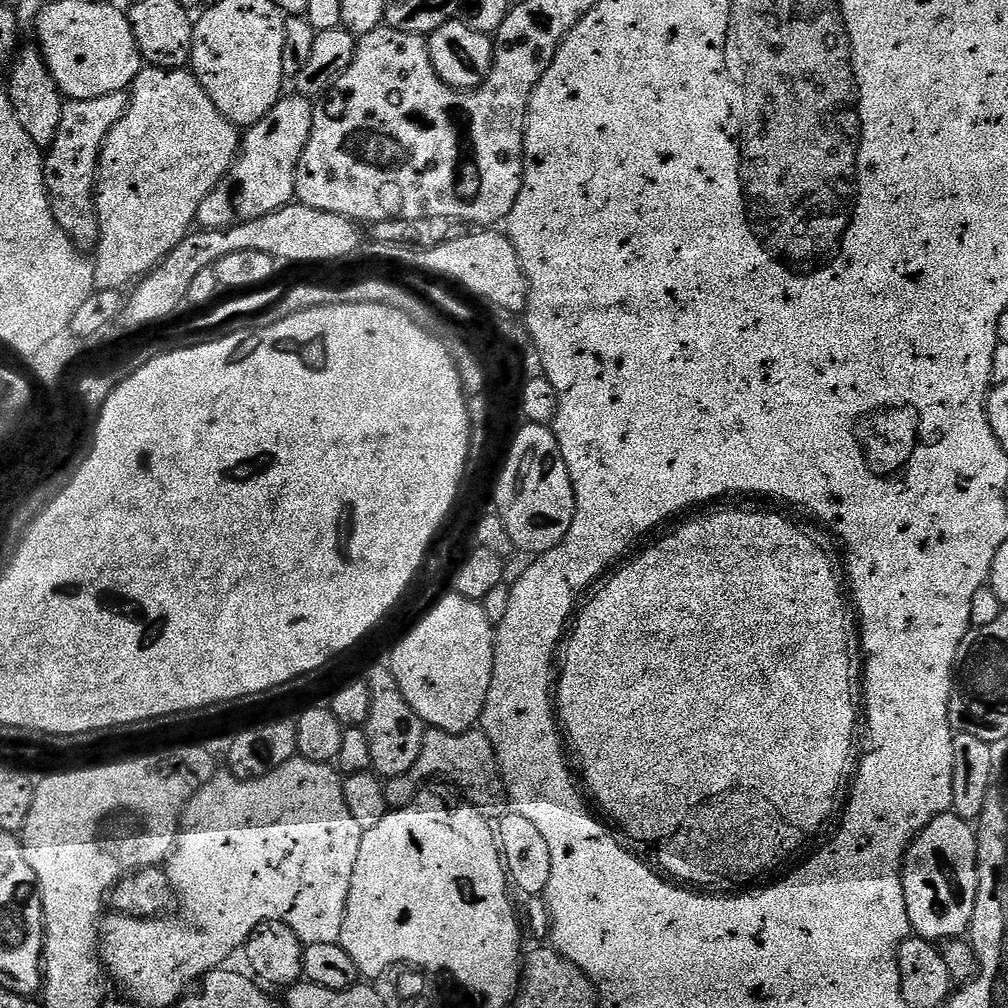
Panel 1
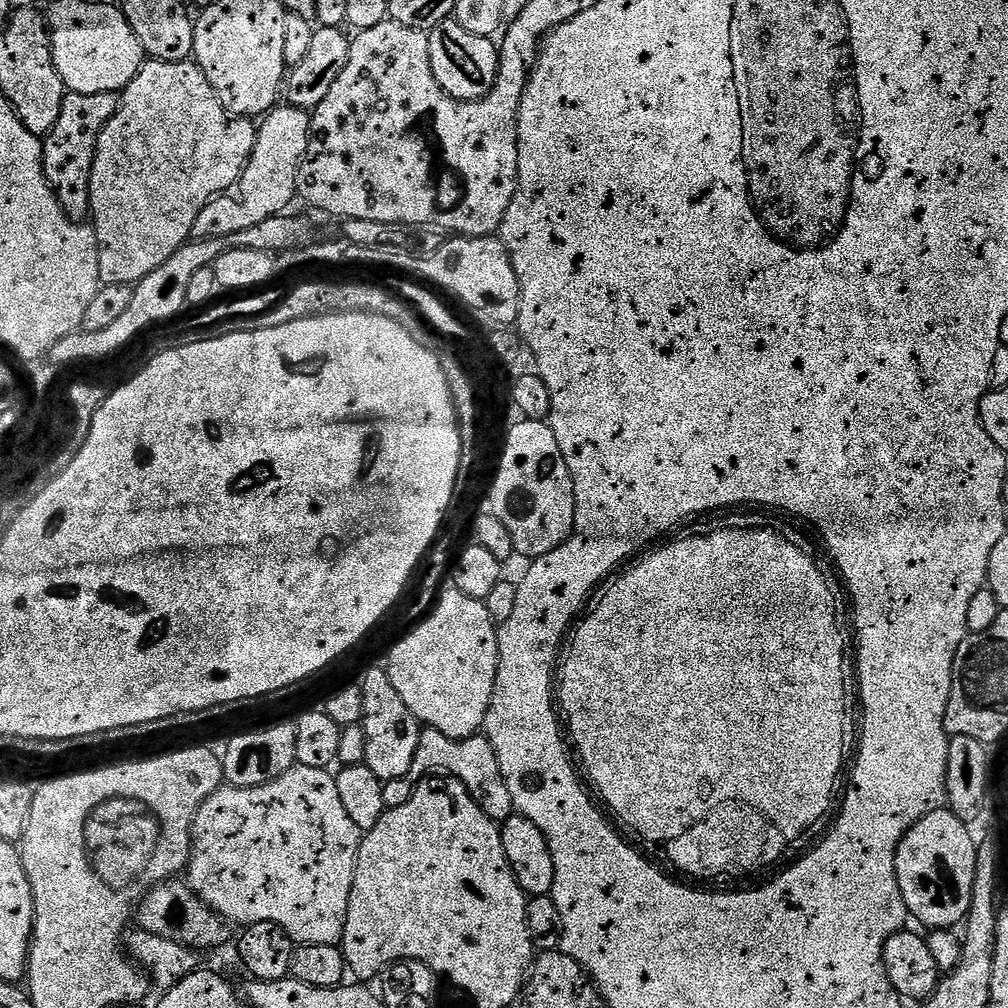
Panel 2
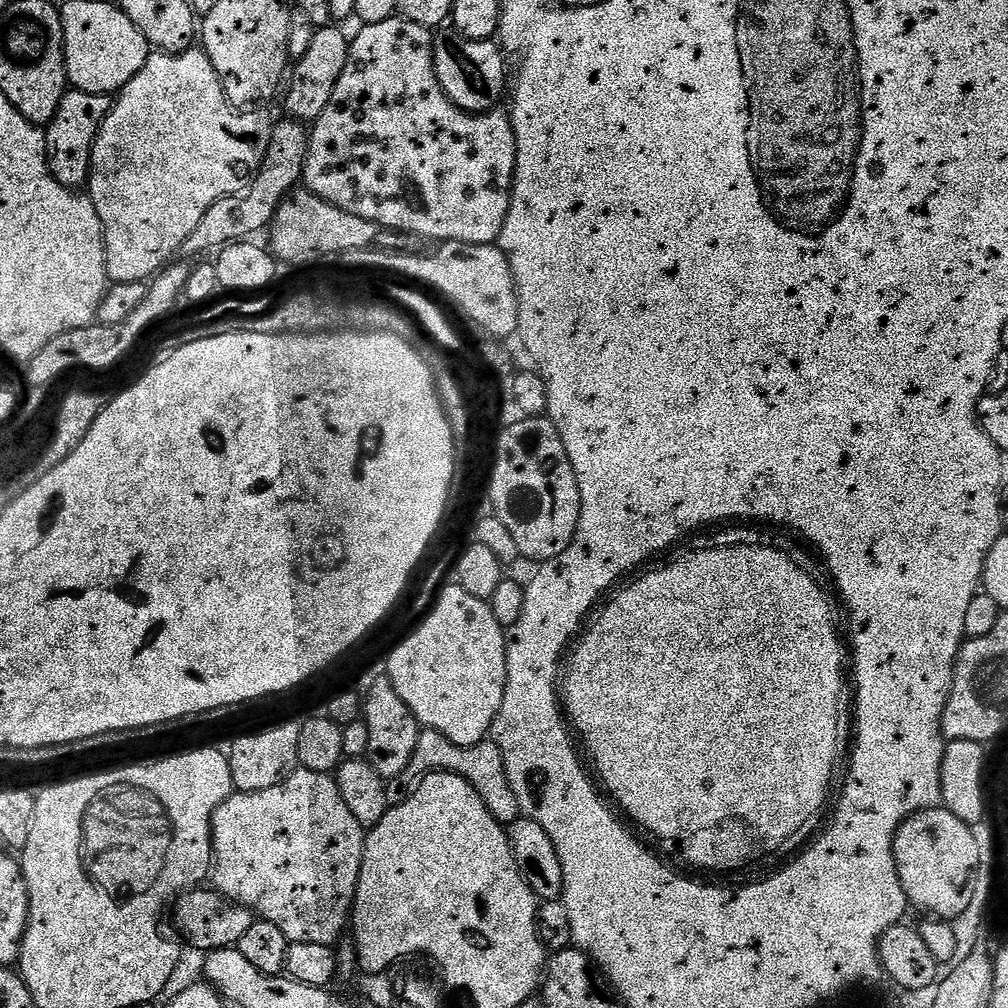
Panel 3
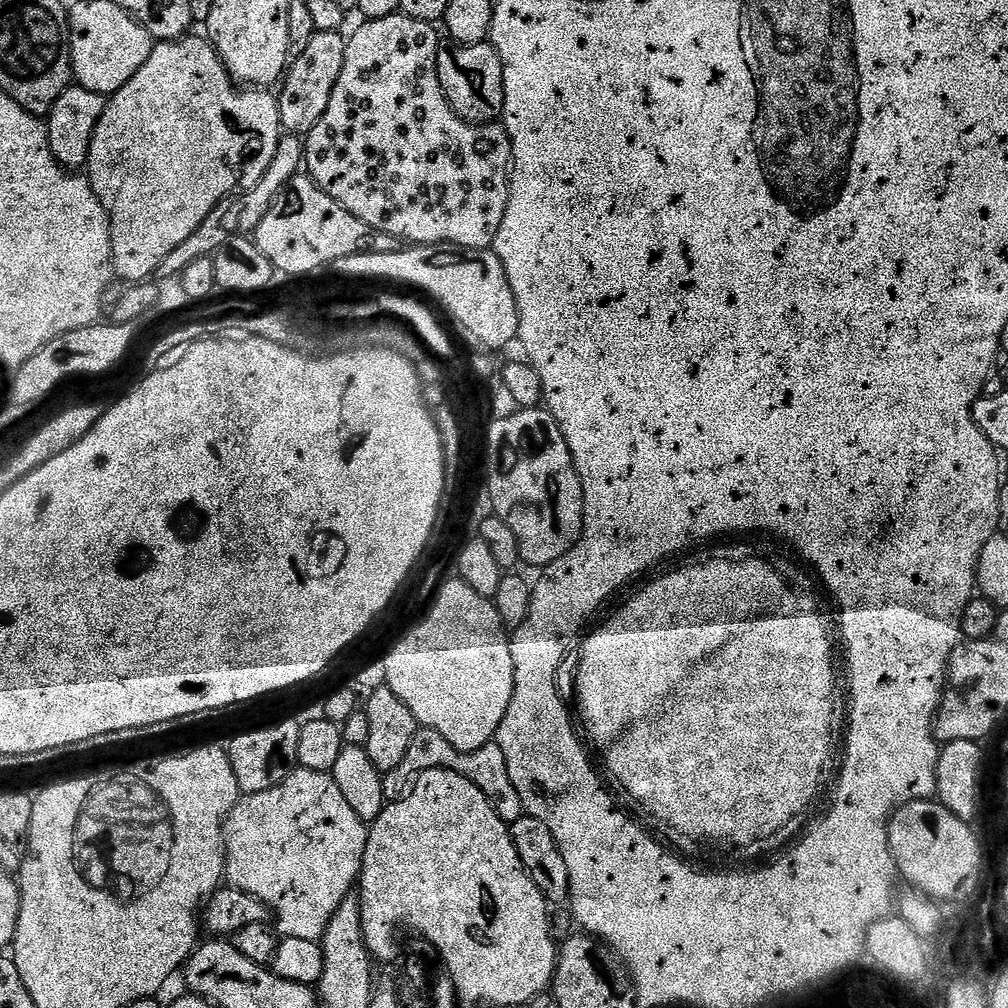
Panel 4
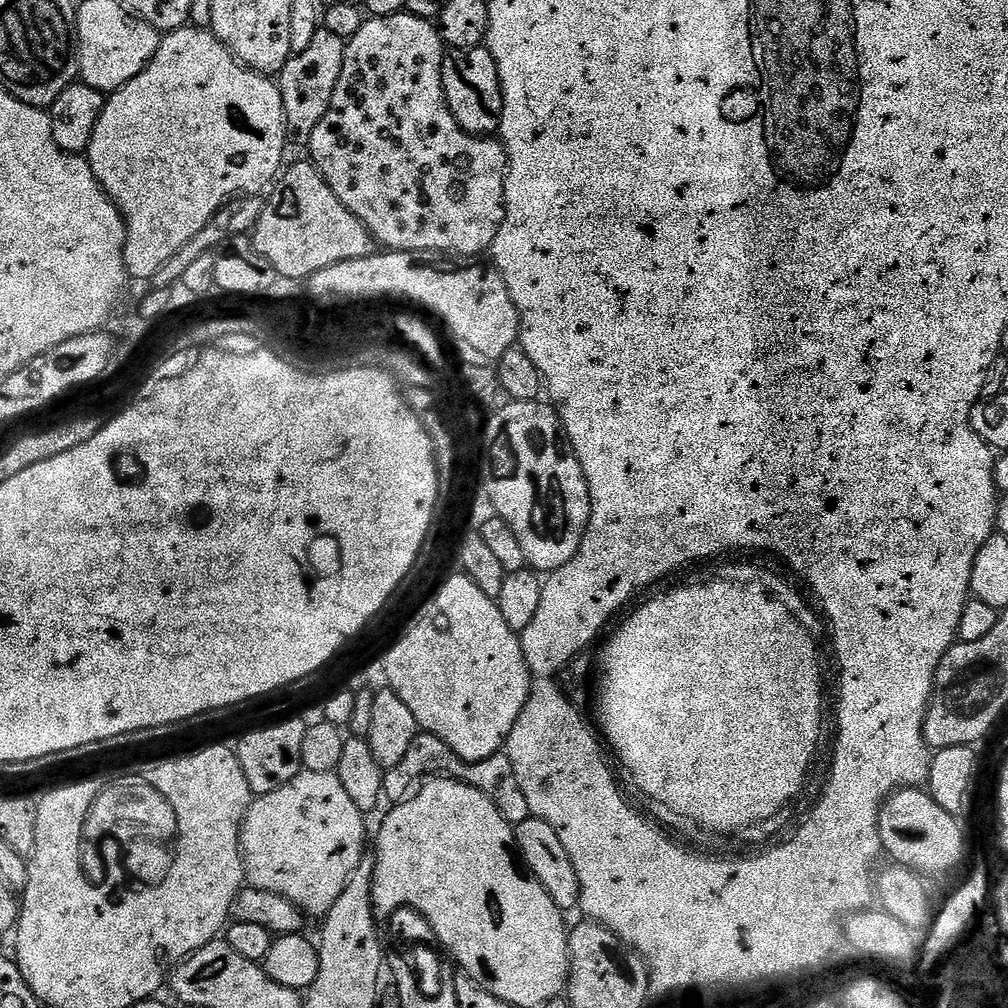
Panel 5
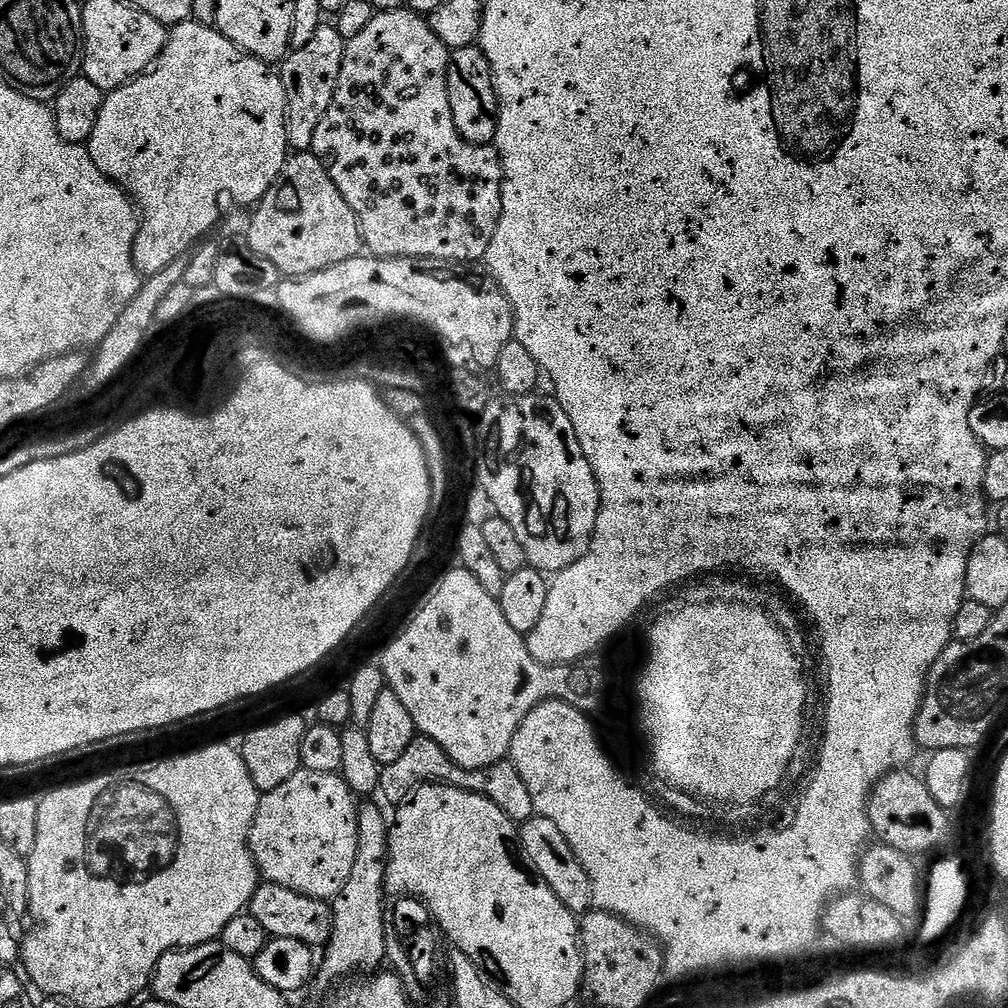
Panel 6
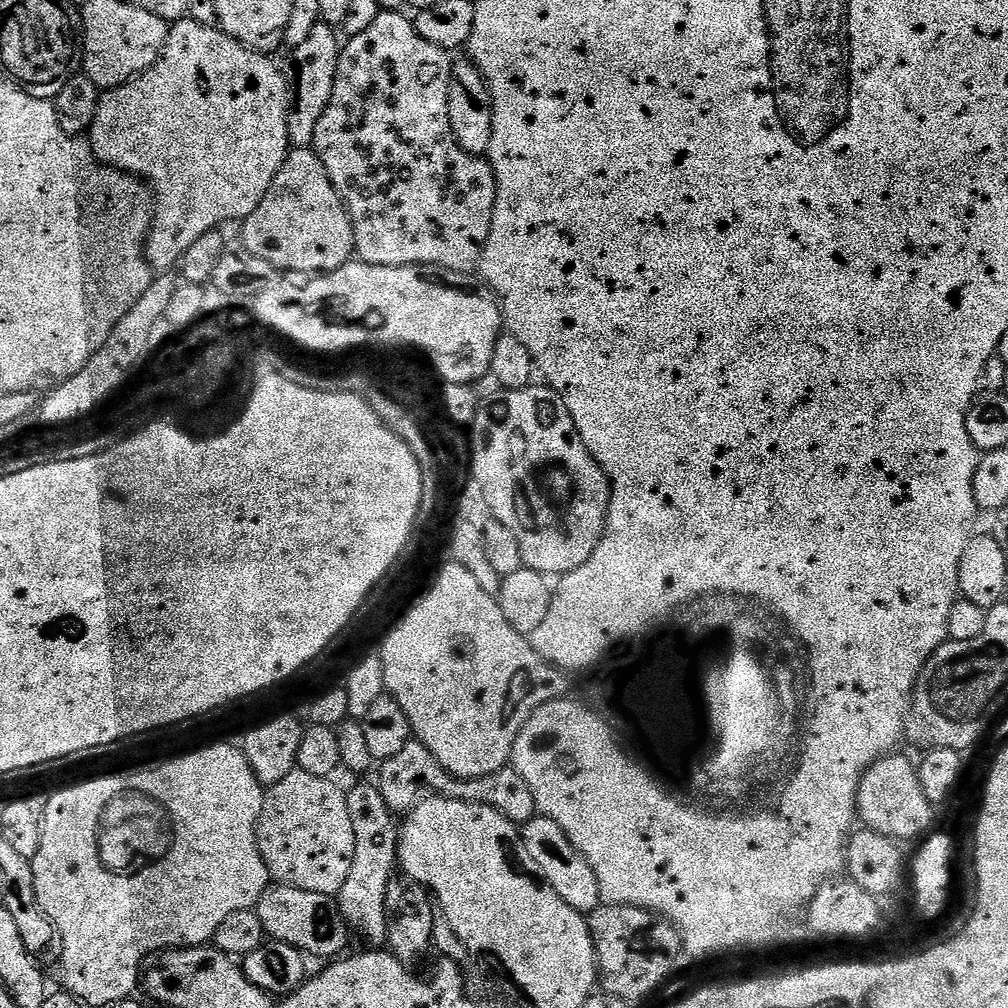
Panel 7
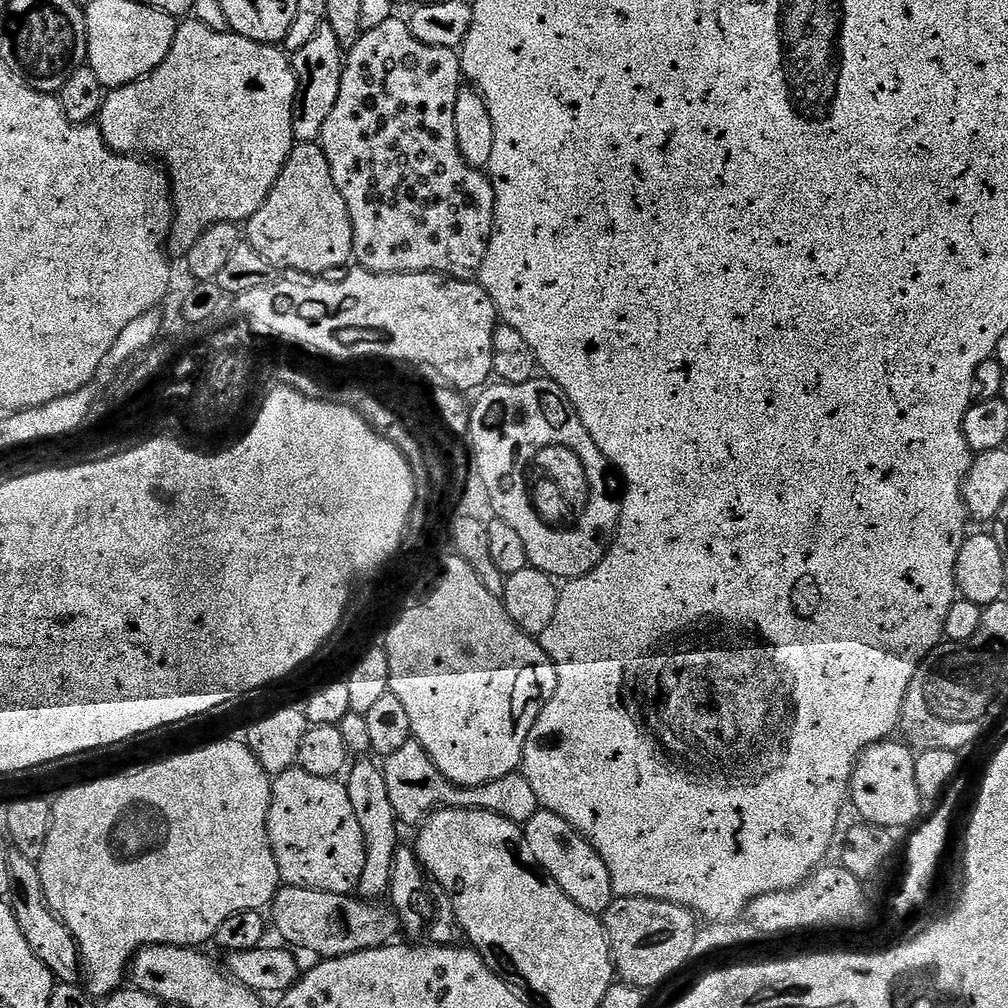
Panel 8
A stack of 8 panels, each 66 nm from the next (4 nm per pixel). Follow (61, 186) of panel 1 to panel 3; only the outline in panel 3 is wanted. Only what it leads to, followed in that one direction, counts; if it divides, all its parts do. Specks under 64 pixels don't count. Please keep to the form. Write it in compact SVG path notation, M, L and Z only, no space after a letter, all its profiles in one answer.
M75 90L65 91L54 119L46 126L44 137L48 147L50 174L67 188L73 190L87 185L88 171L92 165L92 147L102 121L108 117L114 100L111 95L90 94Z

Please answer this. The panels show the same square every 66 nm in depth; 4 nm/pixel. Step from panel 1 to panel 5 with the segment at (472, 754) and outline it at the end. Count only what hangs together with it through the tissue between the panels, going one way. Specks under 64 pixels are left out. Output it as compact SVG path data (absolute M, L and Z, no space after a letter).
M421 731L414 738L414 742L410 742L410 750L406 750L402 762L385 771L383 799L392 800L388 802L399 802L417 787L418 782L434 776L461 780L464 784L474 786L474 790L482 790L482 794L486 794L486 798L490 798L490 802L498 806L498 814L502 814L502 818L506 818L508 824L515 826L526 822L532 816L530 805L518 786L518 777L514 775L514 766L510 766L507 754L482 758L482 762L466 762L458 758L458 754L454 754L454 750L450 750L450 746L442 742L442 738L425 731Z

